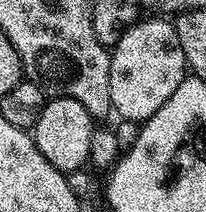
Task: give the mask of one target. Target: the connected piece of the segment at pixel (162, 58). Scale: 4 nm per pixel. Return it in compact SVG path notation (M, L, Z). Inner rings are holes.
M168 18L152 19L156 20L141 19L133 24L110 52L110 102L120 120L149 120L186 75L175 23Z

